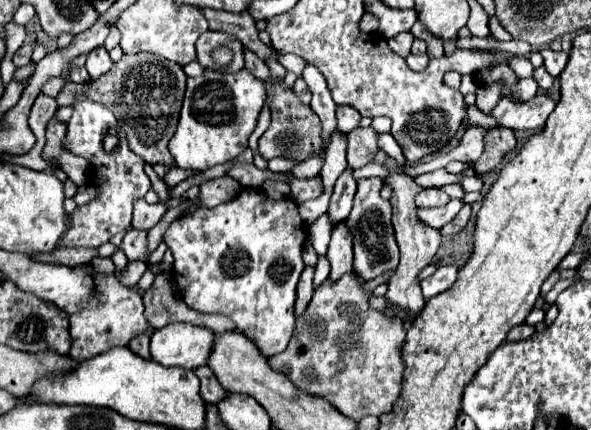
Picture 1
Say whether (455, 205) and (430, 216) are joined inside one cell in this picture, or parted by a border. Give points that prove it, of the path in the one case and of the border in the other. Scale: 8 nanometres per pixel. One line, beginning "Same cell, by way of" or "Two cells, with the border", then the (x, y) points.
Same cell, by way of (443, 219)

